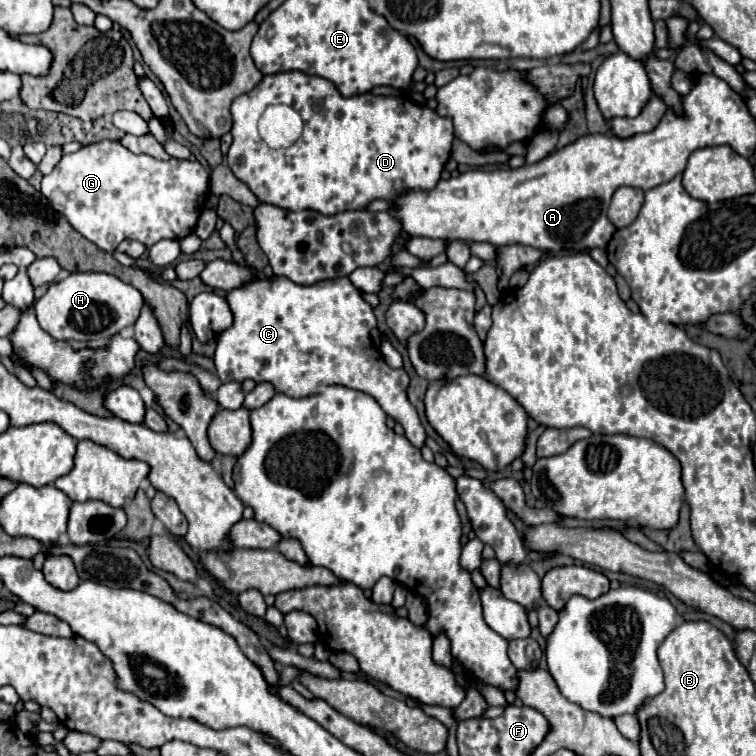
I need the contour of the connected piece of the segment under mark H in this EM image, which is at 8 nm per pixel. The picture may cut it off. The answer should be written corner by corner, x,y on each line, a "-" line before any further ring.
74,272
60,282
50,284
46,294
34,304
34,312
42,330
52,338
96,342
132,326
138,320
142,306
142,294
120,278
104,272

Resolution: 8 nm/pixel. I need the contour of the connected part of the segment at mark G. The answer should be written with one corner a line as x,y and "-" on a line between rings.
102,140
98,144
84,146
74,154
64,154
60,164
42,178
42,196
84,238
106,252
114,252
122,240
138,240
150,248
164,238
182,240
192,234
208,198
208,180
210,170
206,170
198,160
170,158
168,162
162,162
146,154
136,156
120,142

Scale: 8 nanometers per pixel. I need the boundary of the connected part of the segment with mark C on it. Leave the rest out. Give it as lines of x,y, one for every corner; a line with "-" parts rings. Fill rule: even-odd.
276,276
274,280
262,278
228,292
226,300
230,310
234,312
234,324
230,330
218,336
214,354
214,364
222,382
244,382
246,378
252,378
254,382
270,382
278,392
292,398
314,396
318,392
324,392
324,388
332,384
346,386
372,396
388,416
404,426
404,436
410,440
412,446
424,446
424,426
420,424
416,408
406,398
410,377
404,370
390,368
380,356
378,348
372,344
370,330
376,326
374,310
348,278
324,280
314,286
298,286
282,276

